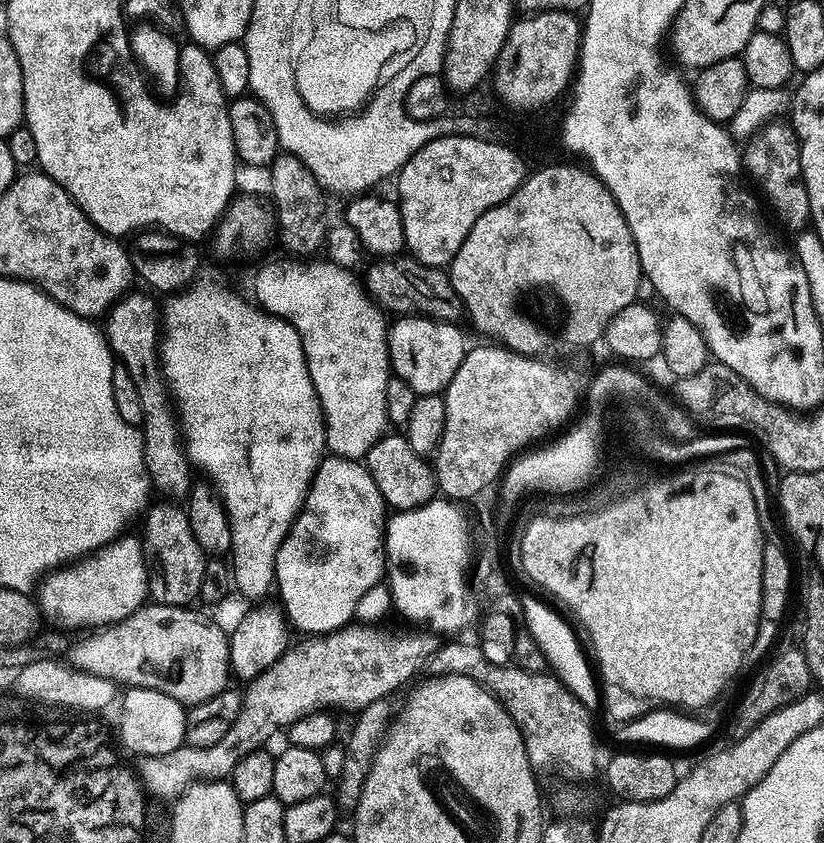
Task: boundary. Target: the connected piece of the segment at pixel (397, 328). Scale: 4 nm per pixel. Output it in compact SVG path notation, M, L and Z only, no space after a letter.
M402 316L393 321L388 329L388 362L391 371L421 396L443 393L454 374L458 374L458 366L462 366L466 351L464 336L456 329L457 325L446 320L434 320L430 316Z

